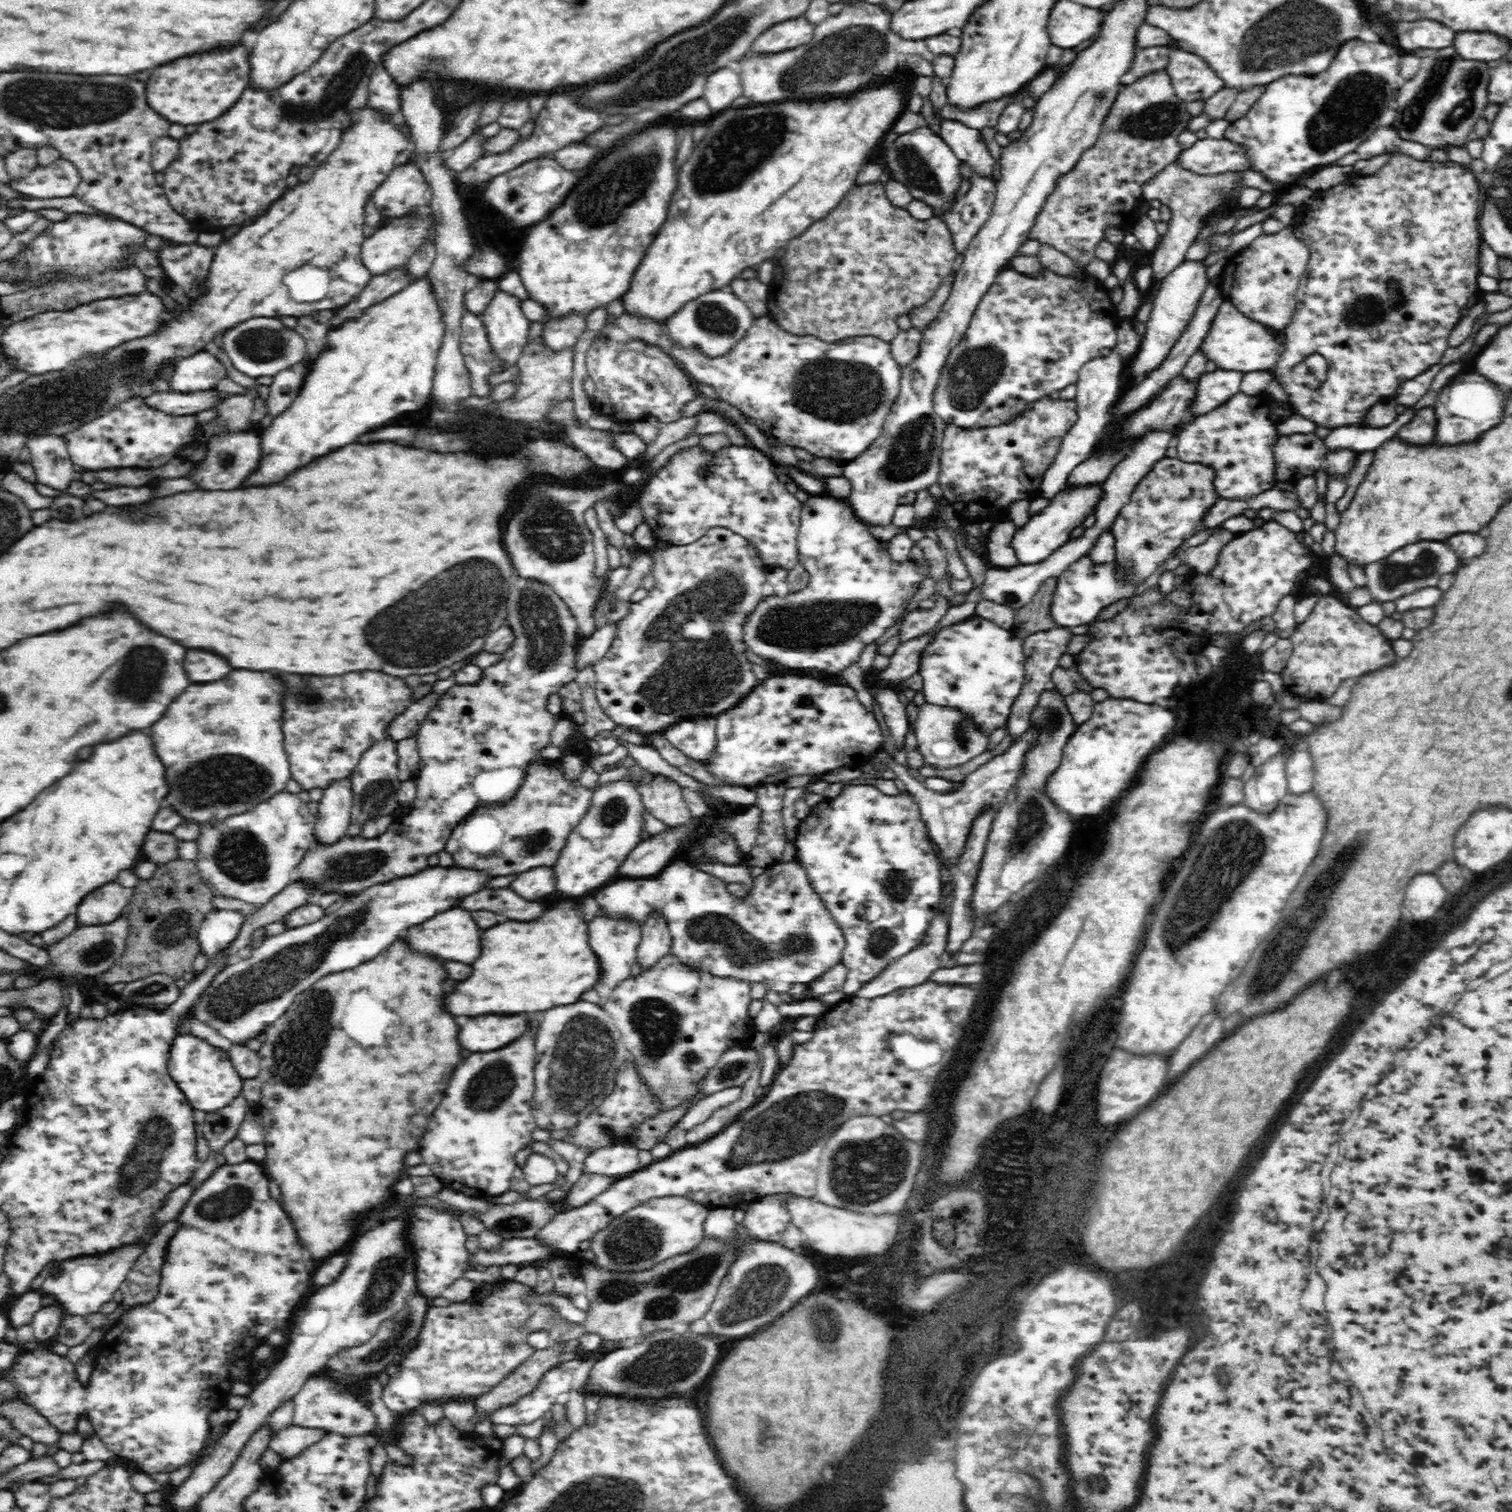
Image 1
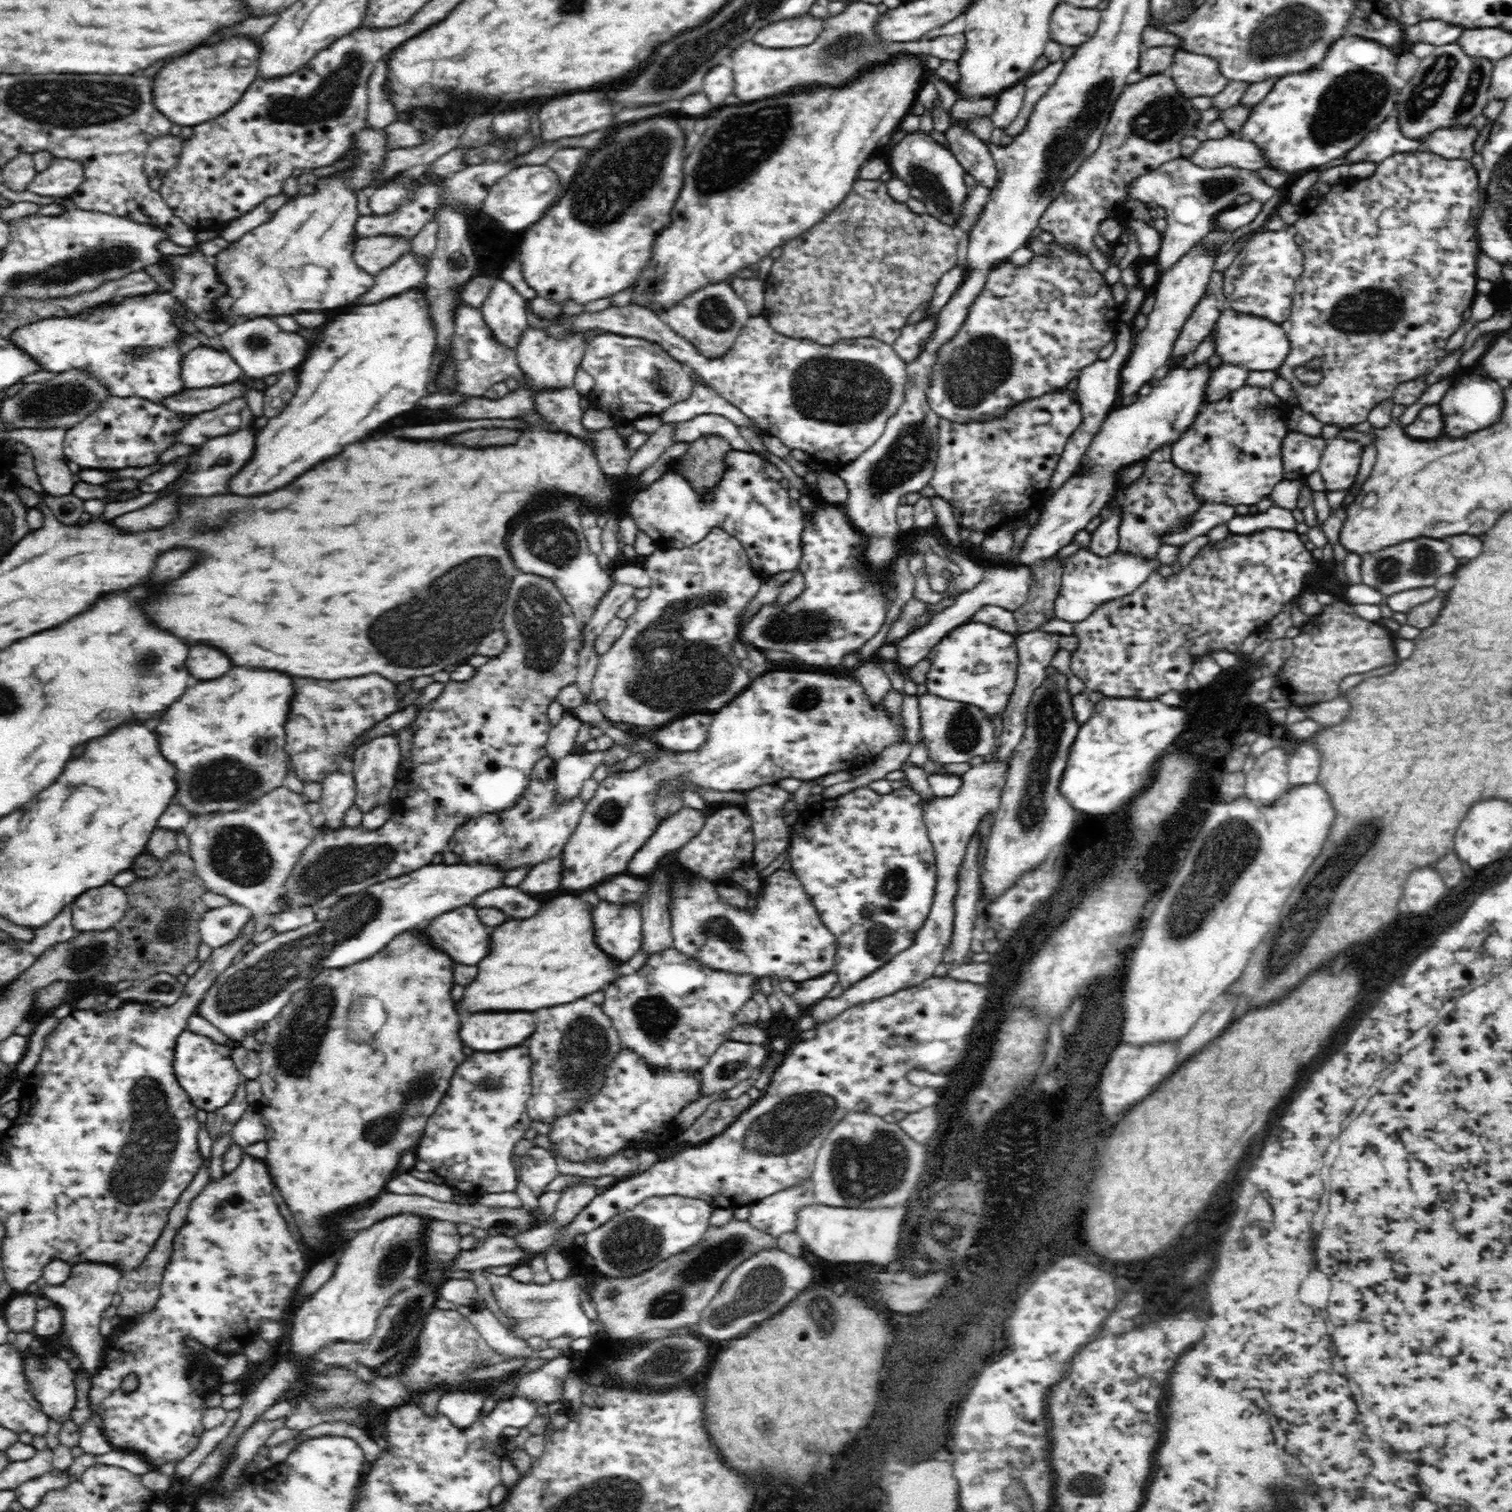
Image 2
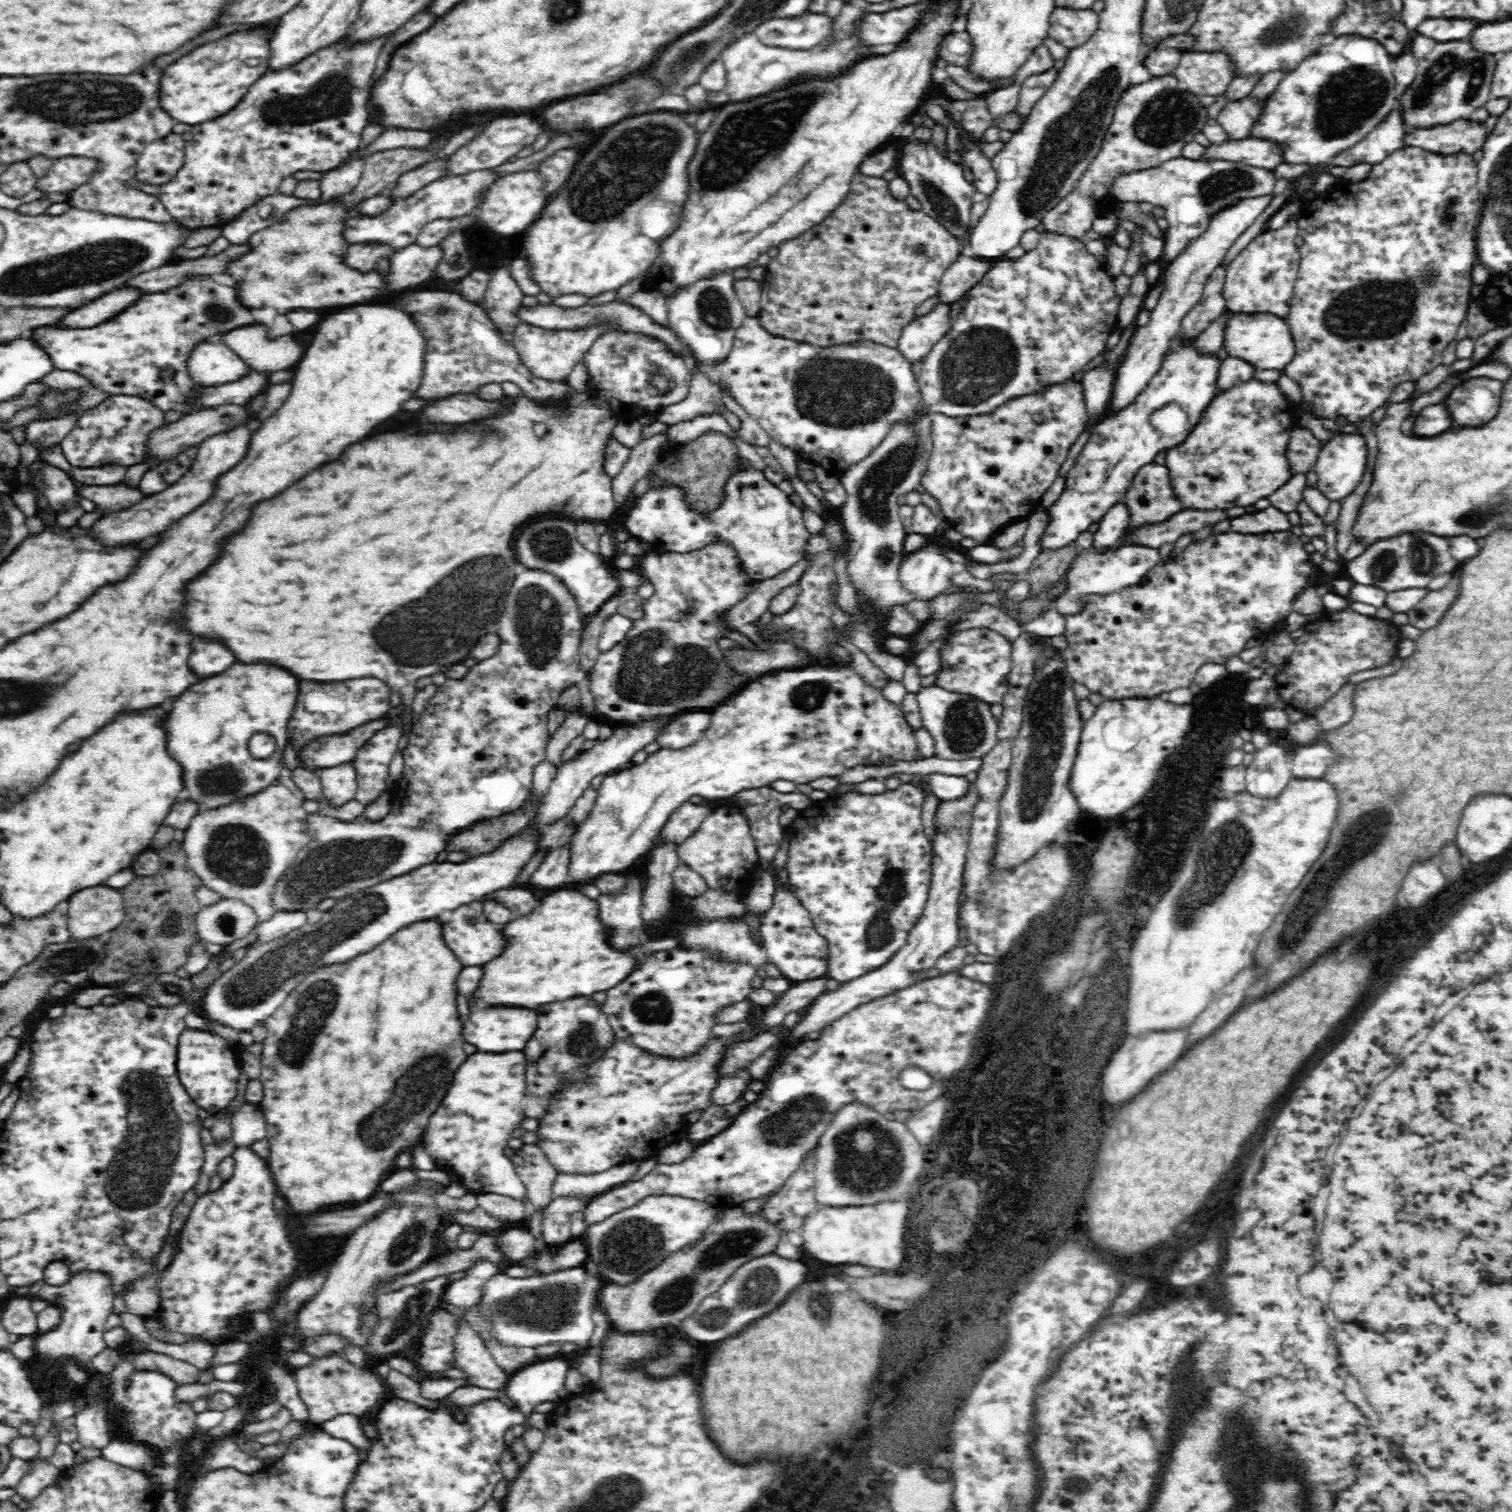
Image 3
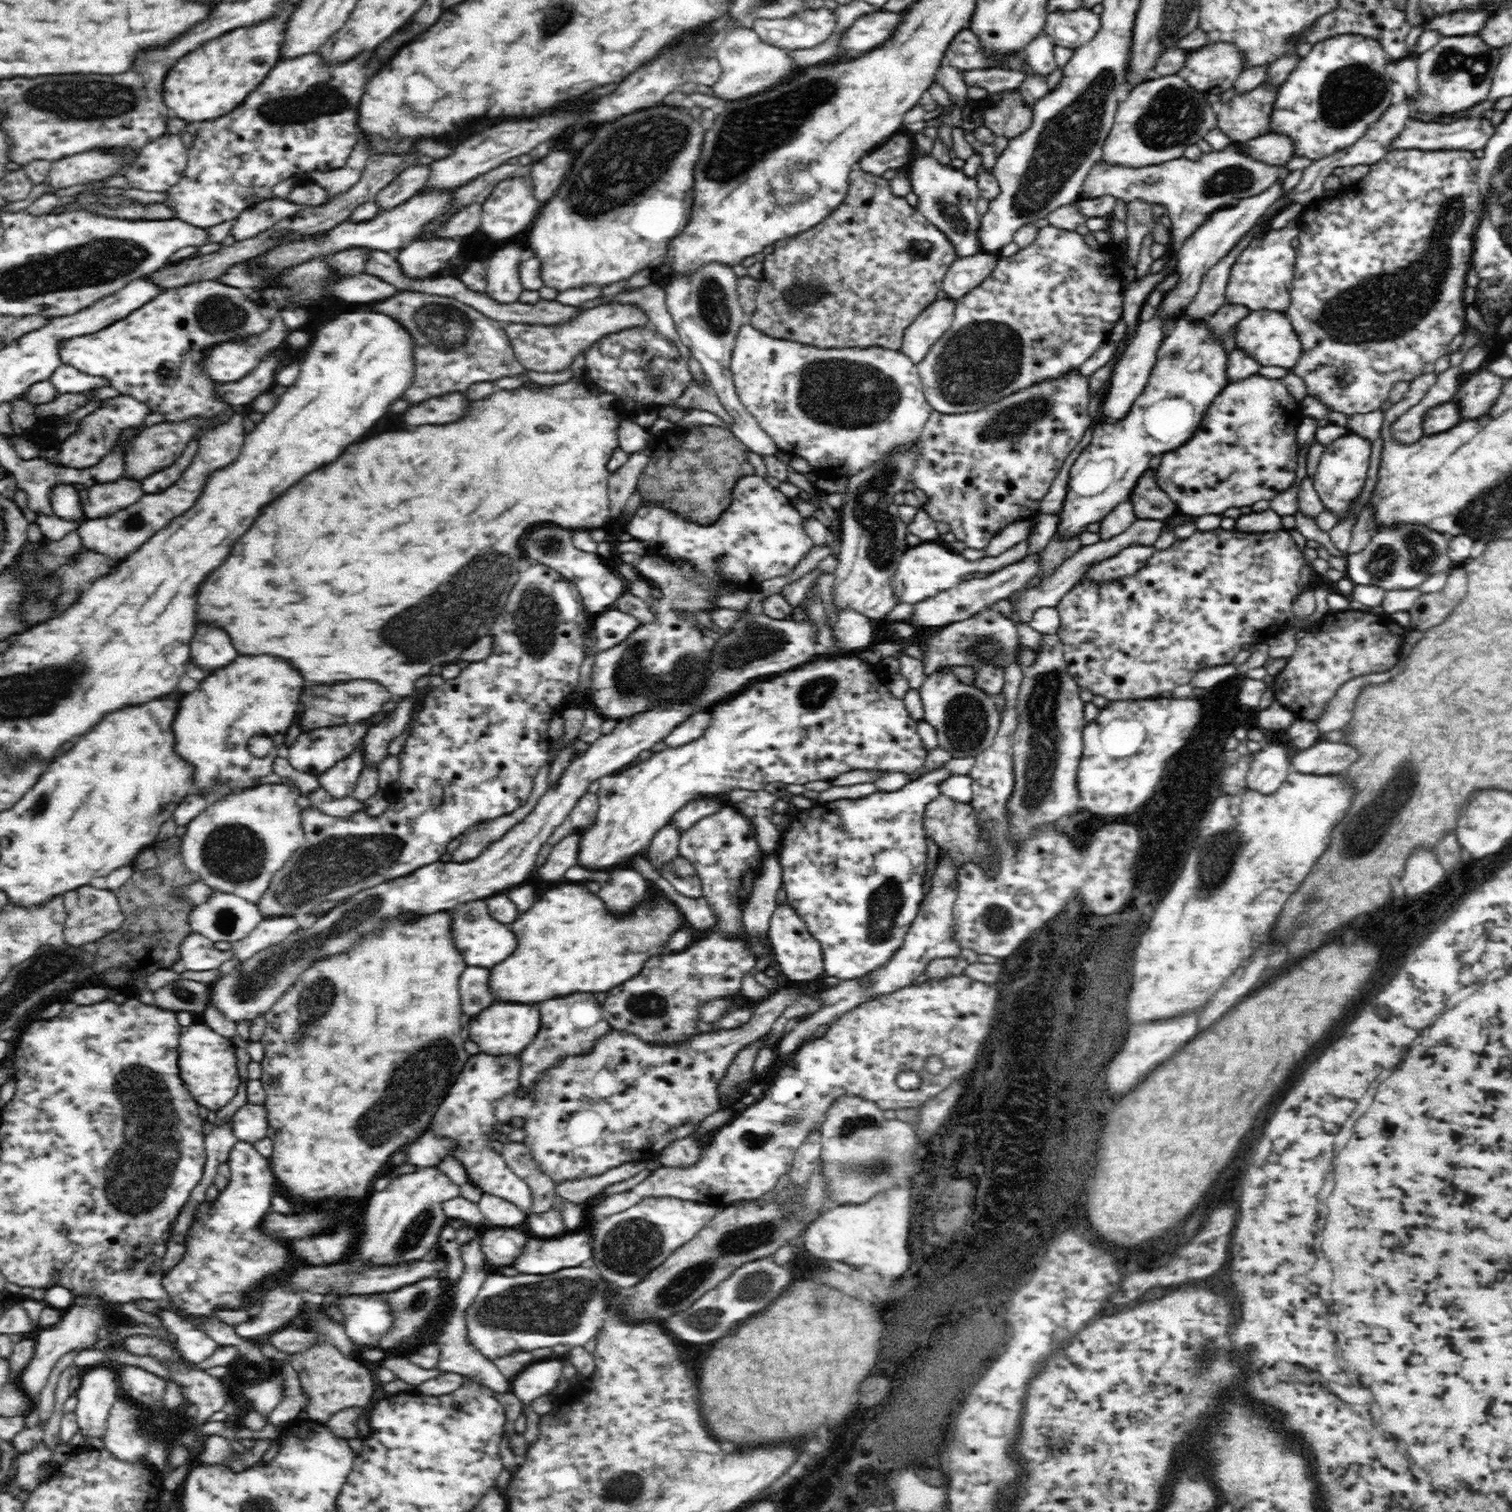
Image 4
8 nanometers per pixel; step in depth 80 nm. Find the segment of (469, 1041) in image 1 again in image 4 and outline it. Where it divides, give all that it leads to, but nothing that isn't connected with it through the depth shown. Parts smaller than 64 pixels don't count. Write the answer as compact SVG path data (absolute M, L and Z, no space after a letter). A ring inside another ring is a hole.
M500 1002L484 1008L470 1020L470 1040L480 1044L480 1052L484 1054L520 1054L536 1036L538 1026L540 1016L536 1006Z

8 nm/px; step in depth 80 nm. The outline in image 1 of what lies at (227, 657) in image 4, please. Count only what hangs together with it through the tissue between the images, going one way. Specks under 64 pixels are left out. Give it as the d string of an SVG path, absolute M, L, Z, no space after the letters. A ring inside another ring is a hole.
M188 650L184 668L192 682L216 682L232 672L228 662L222 662L222 658L214 658L214 654L198 654L198 650Z

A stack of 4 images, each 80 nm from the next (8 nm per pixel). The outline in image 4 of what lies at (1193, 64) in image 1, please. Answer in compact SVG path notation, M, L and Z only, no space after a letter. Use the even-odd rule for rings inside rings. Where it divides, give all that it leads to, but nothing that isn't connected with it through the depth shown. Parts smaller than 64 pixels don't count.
M1216 42L1188 51L1177 75L1201 94L1220 95L1232 88L1242 71L1243 58L1239 50L1226 42Z

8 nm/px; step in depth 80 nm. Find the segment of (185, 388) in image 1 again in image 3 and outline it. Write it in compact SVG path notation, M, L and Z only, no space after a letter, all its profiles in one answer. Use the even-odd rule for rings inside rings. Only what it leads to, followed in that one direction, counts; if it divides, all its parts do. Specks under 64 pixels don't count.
M198 343L188 355L186 371L195 386L213 387L236 382L250 369L224 343Z

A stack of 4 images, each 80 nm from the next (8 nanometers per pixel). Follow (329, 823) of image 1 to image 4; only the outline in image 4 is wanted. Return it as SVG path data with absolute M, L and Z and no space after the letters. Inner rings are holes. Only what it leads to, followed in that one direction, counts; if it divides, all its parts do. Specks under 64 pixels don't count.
M358 746L348 758L318 774L320 787L336 800L353 797L362 765L361 746Z

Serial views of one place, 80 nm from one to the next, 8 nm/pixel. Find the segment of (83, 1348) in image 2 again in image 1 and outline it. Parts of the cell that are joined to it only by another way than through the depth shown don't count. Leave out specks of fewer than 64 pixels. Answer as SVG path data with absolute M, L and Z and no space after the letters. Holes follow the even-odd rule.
M132 1241L103 1253L80 1255L76 1258L60 1261L60 1268L56 1276L48 1276L42 1284L42 1290L48 1295L54 1295L60 1306L68 1316L89 1316L98 1313L98 1310L113 1300L116 1291L122 1282L129 1276L132 1268L144 1254L146 1241Z

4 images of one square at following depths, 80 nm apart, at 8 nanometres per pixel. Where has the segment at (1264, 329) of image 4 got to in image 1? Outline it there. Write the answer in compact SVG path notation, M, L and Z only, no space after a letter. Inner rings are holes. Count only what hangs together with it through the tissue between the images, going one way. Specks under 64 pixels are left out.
M1225 300L1218 308L1218 312L1204 336L1204 340L1199 344L1198 351L1206 358L1207 363L1216 362L1220 370L1234 370L1234 372L1254 372L1254 370L1268 370L1274 364L1274 358L1283 349L1283 342L1279 344L1276 340L1274 346L1274 336L1266 334L1260 326L1254 326L1254 321L1242 316L1229 301Z

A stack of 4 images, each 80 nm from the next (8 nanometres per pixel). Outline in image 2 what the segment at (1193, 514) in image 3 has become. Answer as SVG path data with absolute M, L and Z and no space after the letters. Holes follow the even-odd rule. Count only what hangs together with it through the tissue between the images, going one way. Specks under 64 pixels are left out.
M1207 502L1202 509L1190 518L1190 524L1182 528L1180 532L1166 534L1166 544L1178 546L1194 540L1196 536L1206 535L1210 529L1221 524L1226 524L1236 516L1236 505L1222 502Z

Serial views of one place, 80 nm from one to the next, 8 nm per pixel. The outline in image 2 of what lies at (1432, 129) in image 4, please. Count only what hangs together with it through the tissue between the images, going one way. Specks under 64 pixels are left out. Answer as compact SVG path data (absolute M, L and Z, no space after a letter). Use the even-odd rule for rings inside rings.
M1472 126L1466 129L1442 129L1437 130L1436 133L1421 143L1428 145L1430 152L1442 158L1470 161L1475 154L1473 142L1478 136L1478 132Z

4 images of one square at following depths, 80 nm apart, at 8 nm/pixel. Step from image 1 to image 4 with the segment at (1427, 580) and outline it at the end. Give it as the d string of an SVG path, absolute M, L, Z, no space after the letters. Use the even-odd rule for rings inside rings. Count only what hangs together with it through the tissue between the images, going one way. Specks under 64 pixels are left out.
M1402 525L1374 533L1370 544L1358 554L1346 555L1346 578L1356 584L1379 586L1384 590L1418 589L1432 574L1449 573L1459 564L1448 556L1449 540L1426 526Z

